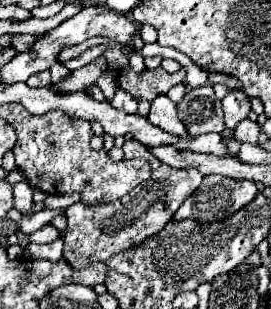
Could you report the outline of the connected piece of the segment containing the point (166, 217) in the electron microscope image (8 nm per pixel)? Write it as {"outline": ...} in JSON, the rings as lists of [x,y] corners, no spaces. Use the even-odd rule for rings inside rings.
{"outline":[[[126,140],[122,150],[124,150],[124,158],[148,160],[152,166],[152,176],[144,184],[128,192],[128,196],[108,204],[106,208],[98,206],[92,210],[82,202],[76,202],[66,208],[68,230],[64,236],[64,256],[76,268],[84,266],[86,260],[104,262],[118,252],[136,248],[136,244],[142,244],[144,240],[148,240],[148,236],[156,236],[156,232],[160,232],[160,228],[164,228],[164,224],[170,222],[170,218],[180,208],[180,204],[200,186],[204,178],[196,168],[172,168],[162,164],[138,140]]]}

